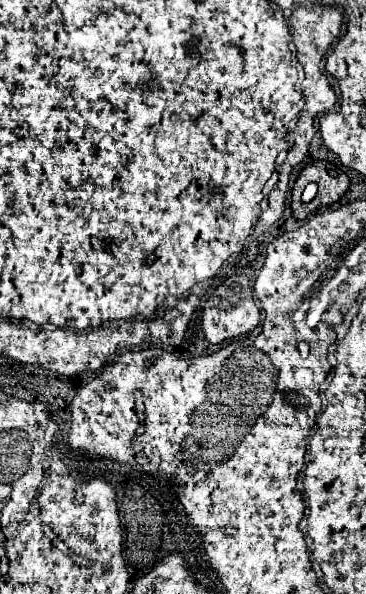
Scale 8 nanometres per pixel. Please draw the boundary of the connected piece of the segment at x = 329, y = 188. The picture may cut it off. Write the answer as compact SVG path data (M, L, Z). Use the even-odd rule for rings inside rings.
M326 160L312 162L310 166L306 166L300 172L300 176L298 176L296 184L294 184L294 190L292 190L294 218L304 220L306 216L314 214L316 210L338 202L346 190L348 190L348 176L338 166L334 166L332 162L326 162ZM308 182L318 184L318 194L316 194L316 198L312 202L304 204L300 200L300 196L302 196L302 190L304 190L304 186Z

